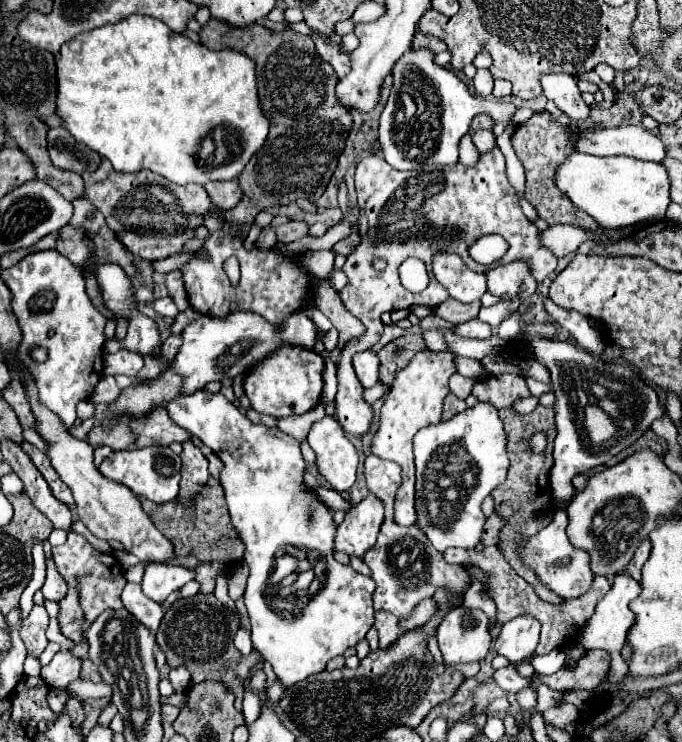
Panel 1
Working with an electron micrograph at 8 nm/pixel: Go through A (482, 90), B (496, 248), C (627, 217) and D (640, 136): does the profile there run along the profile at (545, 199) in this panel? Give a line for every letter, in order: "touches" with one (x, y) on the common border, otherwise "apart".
A: apart
B: apart
C: touches (571, 199)
D: touches (591, 130)

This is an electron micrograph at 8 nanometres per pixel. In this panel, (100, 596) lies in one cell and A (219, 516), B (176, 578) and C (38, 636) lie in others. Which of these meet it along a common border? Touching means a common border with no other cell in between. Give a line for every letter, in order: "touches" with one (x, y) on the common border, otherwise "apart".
A: apart
B: apart
C: apart

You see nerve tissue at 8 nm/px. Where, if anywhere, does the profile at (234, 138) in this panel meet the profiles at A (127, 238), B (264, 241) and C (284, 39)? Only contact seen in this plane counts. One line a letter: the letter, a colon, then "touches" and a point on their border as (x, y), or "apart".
A: touches (152, 172)
B: apart
C: touches (257, 93)

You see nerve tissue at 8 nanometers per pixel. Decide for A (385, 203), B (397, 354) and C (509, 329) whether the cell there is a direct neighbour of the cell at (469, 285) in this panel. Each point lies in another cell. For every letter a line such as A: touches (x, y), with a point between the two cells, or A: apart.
A: touches (433, 272)
B: apart
C: apart

